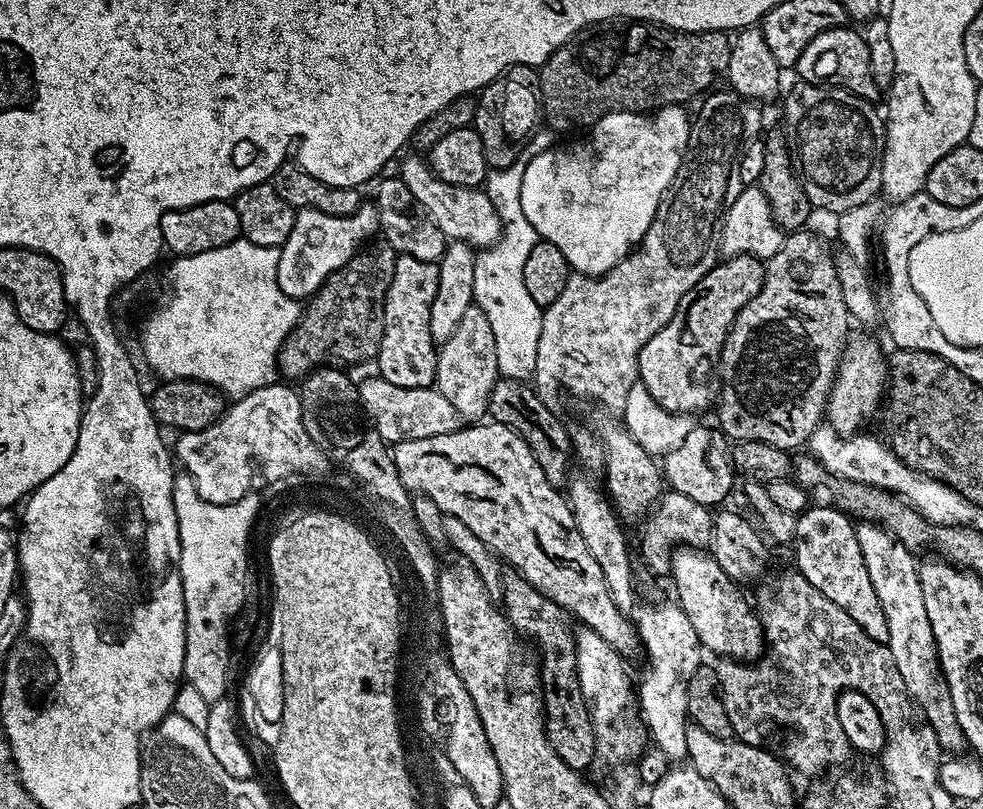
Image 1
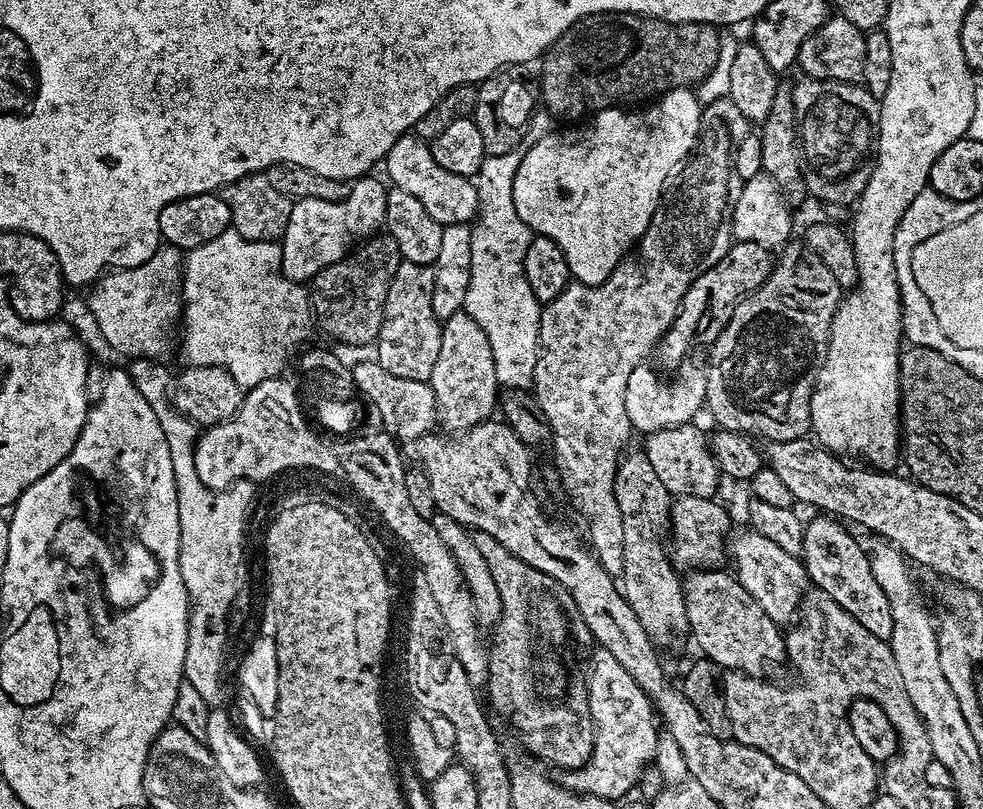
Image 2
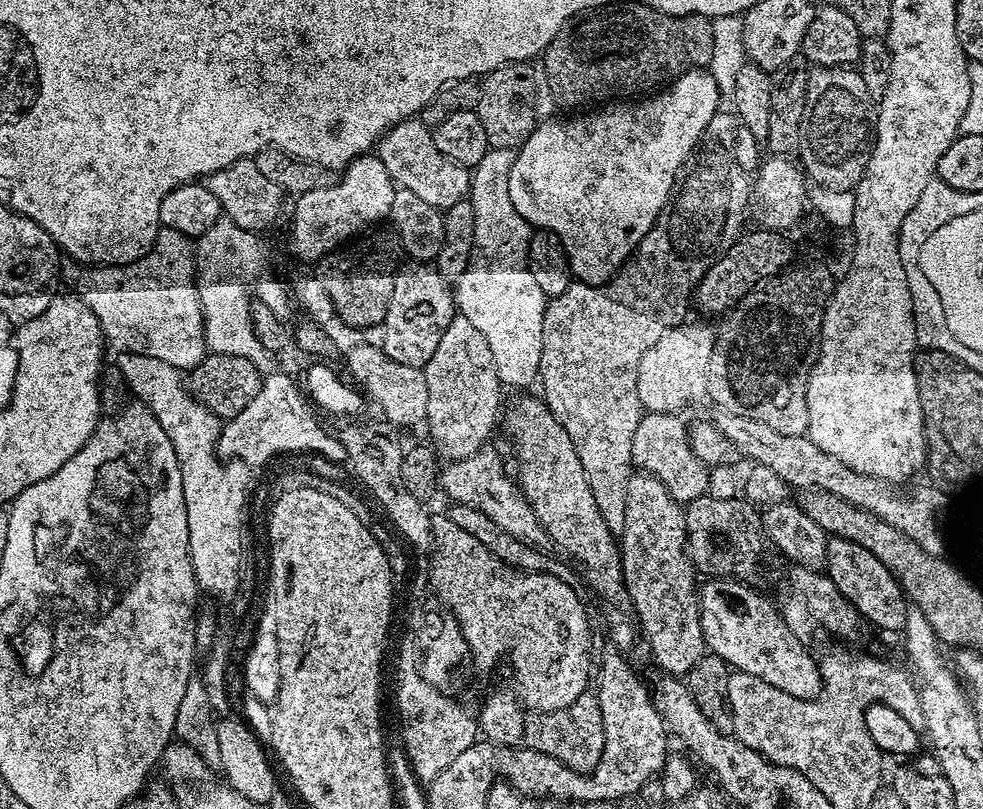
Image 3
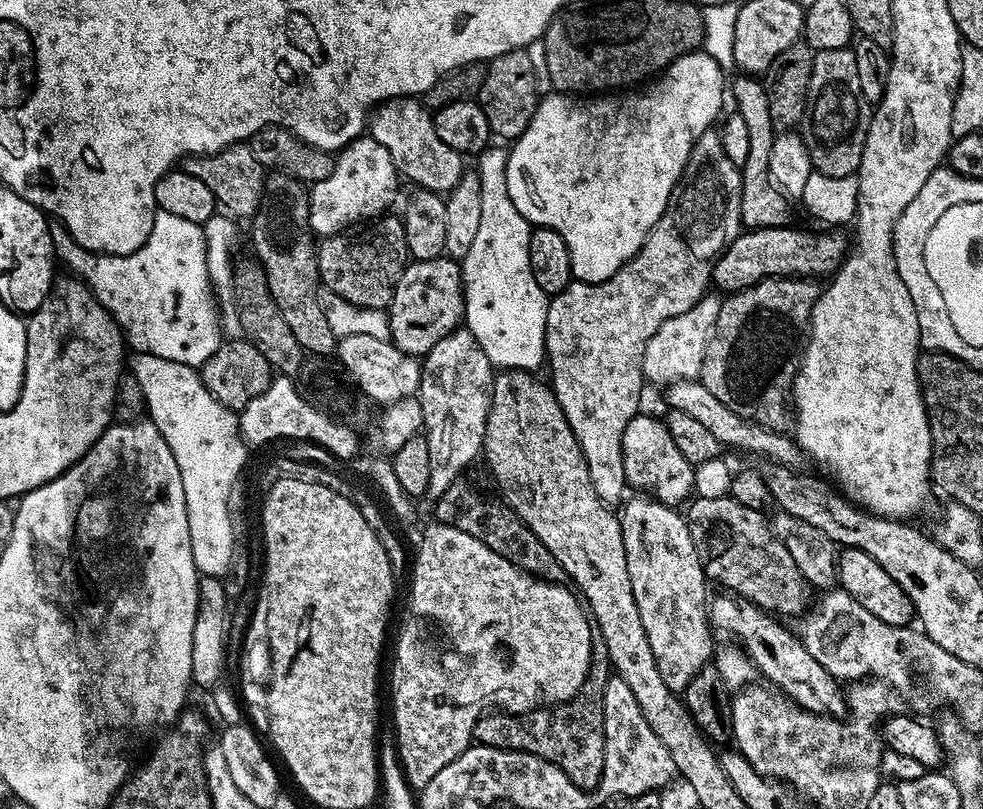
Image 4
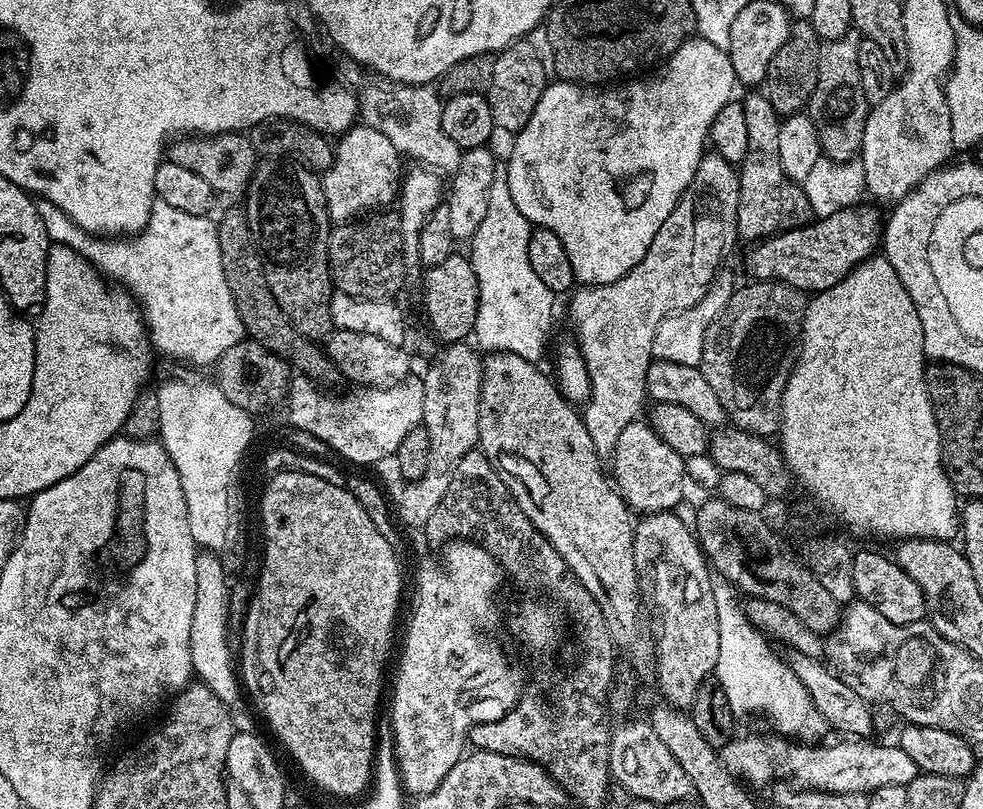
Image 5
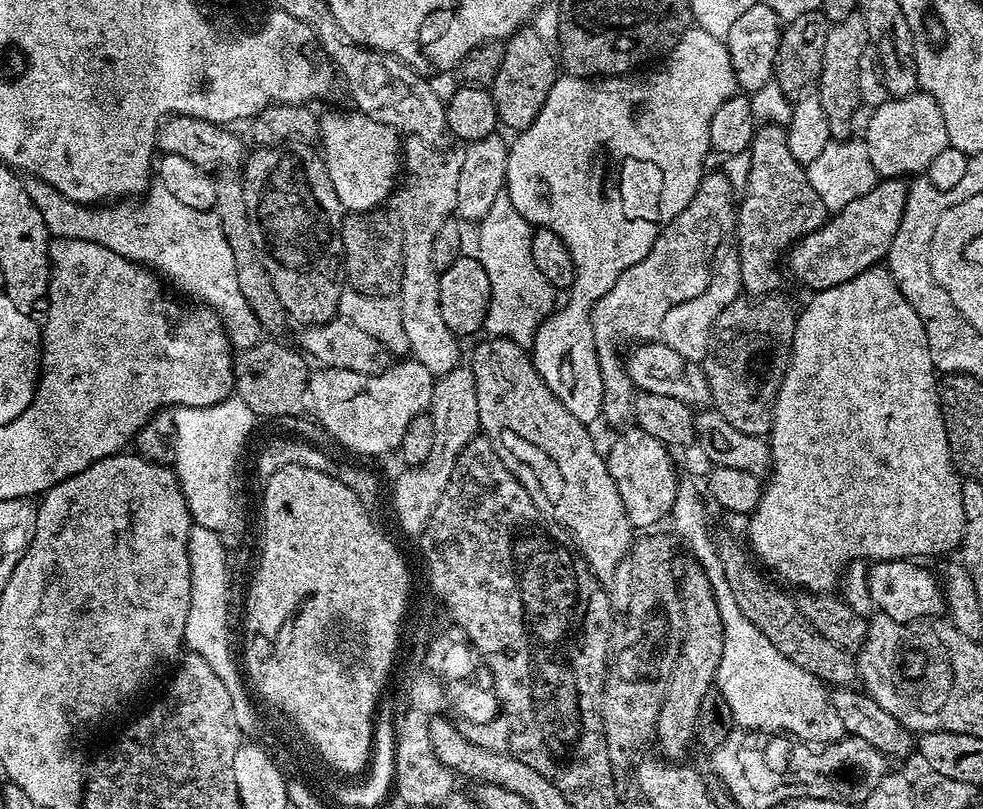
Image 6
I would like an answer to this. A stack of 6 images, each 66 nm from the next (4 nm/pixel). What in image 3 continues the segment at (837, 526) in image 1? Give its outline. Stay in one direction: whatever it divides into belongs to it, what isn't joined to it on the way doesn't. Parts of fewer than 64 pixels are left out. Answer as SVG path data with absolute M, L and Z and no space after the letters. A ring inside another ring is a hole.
M829 539L826 575L833 580L834 586L849 600L867 623L869 620L874 627L881 628L884 632L903 633L909 609L906 598L887 566L878 558L874 558L870 550L849 540Z

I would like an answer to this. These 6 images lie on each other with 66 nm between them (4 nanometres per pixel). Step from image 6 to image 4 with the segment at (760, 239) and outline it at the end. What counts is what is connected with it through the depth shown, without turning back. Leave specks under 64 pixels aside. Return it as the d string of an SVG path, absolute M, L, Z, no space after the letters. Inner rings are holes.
M752 74L737 75L737 80L730 84L730 100L736 103L735 111L744 119L750 137L750 155L746 158L742 169L742 202L740 203L740 222L745 229L749 228L783 228L789 223L788 204L789 197L785 196L768 177L770 166L770 150L774 146L778 130L770 122L770 98L768 89L763 79Z

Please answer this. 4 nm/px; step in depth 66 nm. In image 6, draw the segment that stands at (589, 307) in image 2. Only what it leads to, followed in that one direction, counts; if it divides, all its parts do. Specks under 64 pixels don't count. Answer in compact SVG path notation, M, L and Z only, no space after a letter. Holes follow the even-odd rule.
M723 170L709 171L700 181L696 196L690 198L686 210L675 216L660 231L658 238L654 238L650 254L623 272L618 282L614 282L614 286L610 286L610 290L606 290L593 306L592 329L604 387L602 416L605 421L608 419L612 424L623 425L623 420L632 416L634 385L622 352L620 356L620 347L633 342L655 341L660 335L662 318L666 318L668 311L706 290L712 255L723 242L724 235L727 232L729 235L736 210L734 193L726 174Z

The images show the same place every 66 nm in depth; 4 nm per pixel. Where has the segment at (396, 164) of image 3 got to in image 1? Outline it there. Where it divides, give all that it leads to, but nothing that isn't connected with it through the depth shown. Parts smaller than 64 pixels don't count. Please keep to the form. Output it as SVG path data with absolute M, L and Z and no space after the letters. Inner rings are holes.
M408 156L398 172L398 179L406 182L410 194L426 210L426 214L442 230L449 241L460 240L473 250L489 248L500 236L500 219L490 202L490 198L479 187L450 185L440 181L429 168L427 159Z

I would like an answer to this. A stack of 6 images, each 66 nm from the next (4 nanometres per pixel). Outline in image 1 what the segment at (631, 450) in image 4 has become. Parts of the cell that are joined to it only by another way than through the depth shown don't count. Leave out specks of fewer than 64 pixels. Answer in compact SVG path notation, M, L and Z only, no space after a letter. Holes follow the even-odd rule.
M692 427L678 446L665 452L662 457L662 476L671 491L686 494L686 498L694 498L694 502L705 506L720 506L734 489L734 469L729 441L723 432L712 428Z

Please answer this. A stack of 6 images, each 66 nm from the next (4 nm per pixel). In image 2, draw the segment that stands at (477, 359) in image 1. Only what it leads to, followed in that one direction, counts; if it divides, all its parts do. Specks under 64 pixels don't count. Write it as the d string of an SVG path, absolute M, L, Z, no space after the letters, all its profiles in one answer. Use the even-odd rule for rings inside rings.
M463 310L443 321L440 333L442 350L438 350L438 362L434 362L430 381L436 399L436 415L449 433L459 434L489 419L495 408L497 411L500 383L494 370L494 350L490 350L486 330Z

